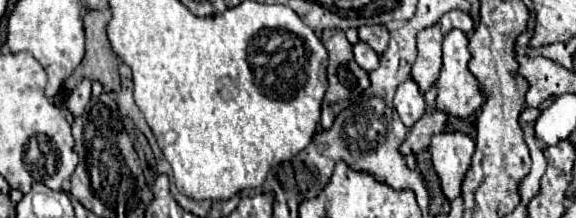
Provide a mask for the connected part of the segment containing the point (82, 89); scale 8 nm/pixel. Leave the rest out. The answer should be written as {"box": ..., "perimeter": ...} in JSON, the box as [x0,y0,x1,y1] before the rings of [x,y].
{"box":[68,79,90,117],"perimeter":[[[84,79],[84,81],[70,93],[70,97],[68,97],[68,111],[70,111],[74,117],[82,115],[82,111],[84,111],[86,105],[88,105],[88,101],[90,101],[90,81]]]}

